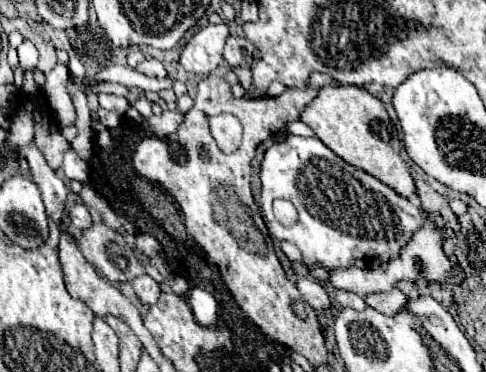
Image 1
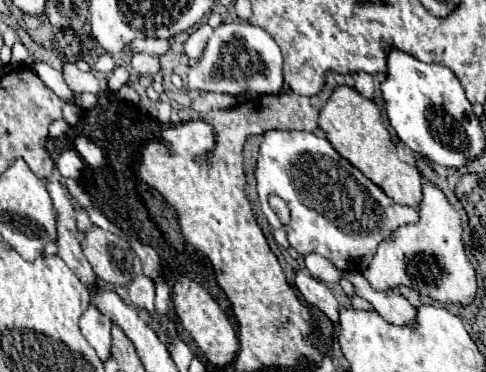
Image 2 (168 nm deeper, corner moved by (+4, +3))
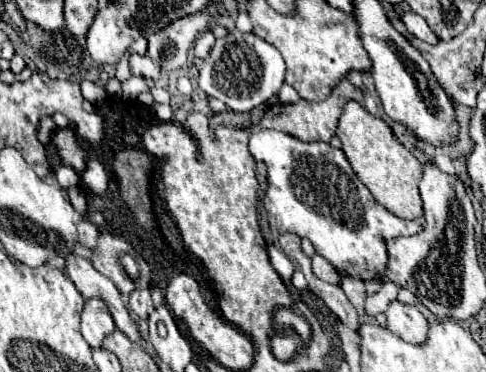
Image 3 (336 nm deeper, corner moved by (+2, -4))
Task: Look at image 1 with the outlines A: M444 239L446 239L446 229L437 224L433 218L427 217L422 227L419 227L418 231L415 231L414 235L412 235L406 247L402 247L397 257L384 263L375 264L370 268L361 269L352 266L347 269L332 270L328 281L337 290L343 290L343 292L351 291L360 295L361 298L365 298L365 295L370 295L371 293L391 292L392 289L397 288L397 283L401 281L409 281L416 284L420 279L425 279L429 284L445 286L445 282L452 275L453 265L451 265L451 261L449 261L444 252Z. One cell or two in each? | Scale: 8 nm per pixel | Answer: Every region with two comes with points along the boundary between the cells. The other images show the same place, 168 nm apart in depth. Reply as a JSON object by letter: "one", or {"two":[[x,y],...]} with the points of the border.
{"A":"one"}

